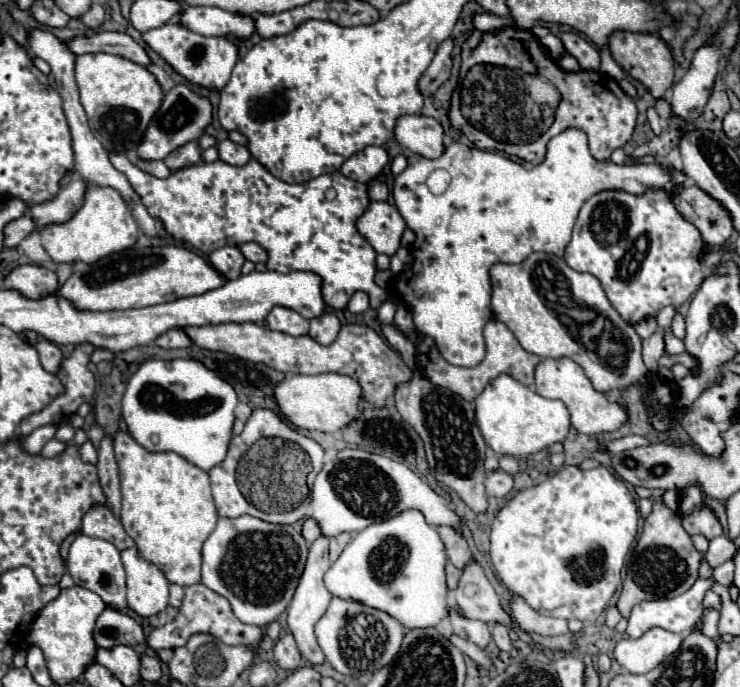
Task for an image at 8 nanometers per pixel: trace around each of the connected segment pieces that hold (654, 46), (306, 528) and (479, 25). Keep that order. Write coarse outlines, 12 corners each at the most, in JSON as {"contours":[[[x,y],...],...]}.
{"contours":[[[617,30],[611,56],[663,98],[675,60],[659,34]],[[303,520],[301,534],[307,542],[321,536],[315,520]],[[475,14],[475,28],[493,32],[513,26],[509,16],[499,18],[493,14]]]}

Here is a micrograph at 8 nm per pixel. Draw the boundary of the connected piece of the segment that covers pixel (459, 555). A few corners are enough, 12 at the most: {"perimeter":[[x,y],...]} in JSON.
{"perimeter":[[449,526],[437,532],[445,542],[447,558],[459,570],[475,562],[467,540]]}

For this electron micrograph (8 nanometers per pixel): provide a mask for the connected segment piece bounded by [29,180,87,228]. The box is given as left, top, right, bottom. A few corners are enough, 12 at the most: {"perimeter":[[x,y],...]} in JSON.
{"perimeter":[[75,180],[55,200],[31,206],[37,226],[69,220],[85,186]]}

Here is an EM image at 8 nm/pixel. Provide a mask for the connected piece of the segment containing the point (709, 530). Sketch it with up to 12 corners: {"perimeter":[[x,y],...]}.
{"perimeter":[[683,488],[679,512],[683,528],[709,540],[723,536],[701,488]]}

